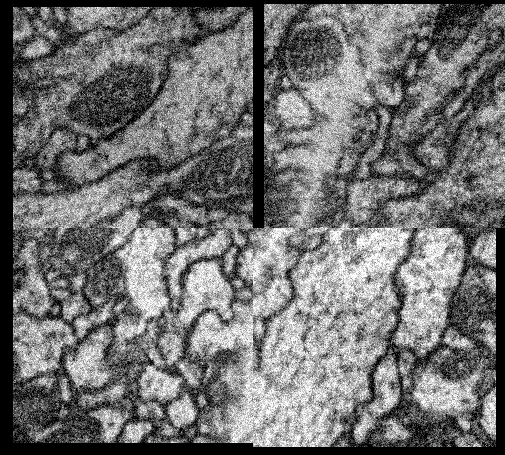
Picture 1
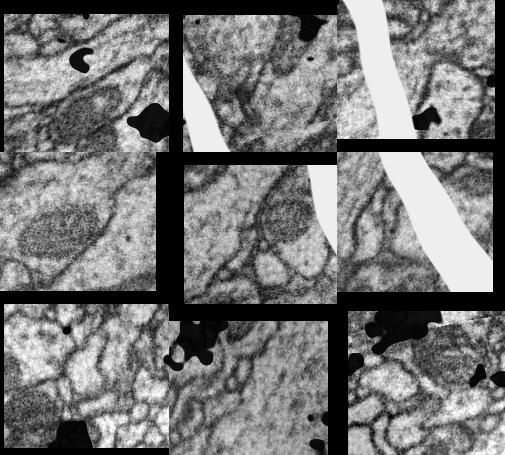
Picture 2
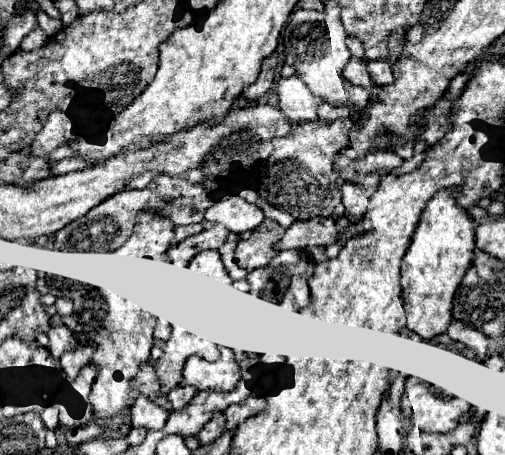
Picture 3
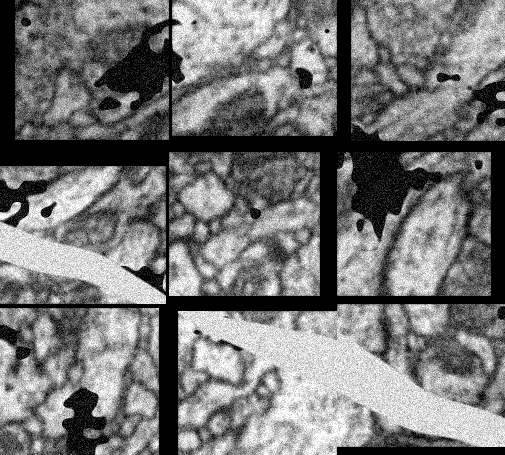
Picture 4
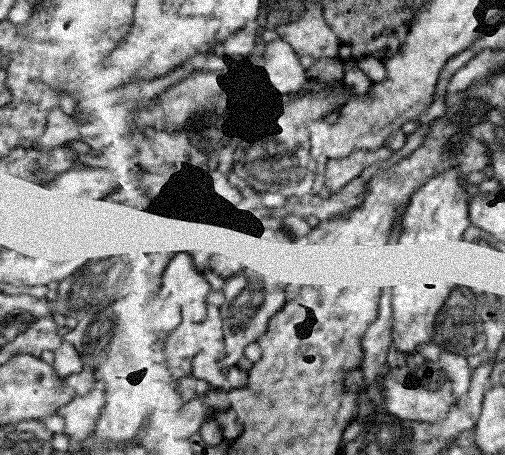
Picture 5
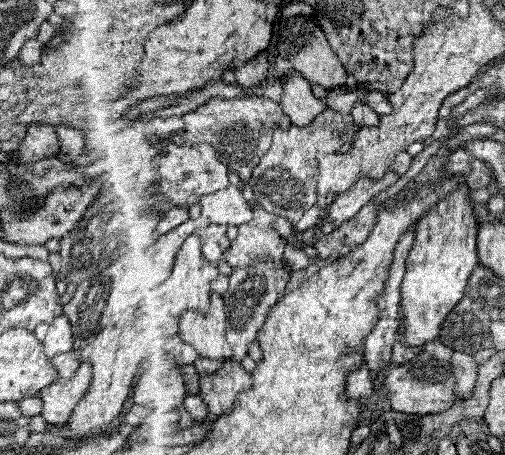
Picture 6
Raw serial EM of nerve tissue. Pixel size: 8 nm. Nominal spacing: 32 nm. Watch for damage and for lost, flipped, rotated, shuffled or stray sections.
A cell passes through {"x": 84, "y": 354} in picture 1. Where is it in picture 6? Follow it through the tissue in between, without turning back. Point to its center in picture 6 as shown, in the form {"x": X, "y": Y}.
{"x": 61, "y": 399}

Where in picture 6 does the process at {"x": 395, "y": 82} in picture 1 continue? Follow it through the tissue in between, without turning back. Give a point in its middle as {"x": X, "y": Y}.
{"x": 380, "y": 103}

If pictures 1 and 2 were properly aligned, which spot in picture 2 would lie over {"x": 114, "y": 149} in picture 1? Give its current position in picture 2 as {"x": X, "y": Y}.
{"x": 67, "y": 283}

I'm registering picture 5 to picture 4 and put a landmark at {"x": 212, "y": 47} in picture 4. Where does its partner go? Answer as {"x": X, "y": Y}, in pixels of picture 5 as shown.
{"x": 180, "y": 39}

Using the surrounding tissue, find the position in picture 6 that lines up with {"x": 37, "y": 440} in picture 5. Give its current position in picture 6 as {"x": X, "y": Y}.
{"x": 16, "y": 423}

